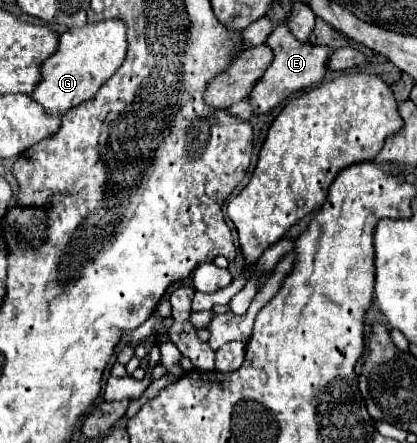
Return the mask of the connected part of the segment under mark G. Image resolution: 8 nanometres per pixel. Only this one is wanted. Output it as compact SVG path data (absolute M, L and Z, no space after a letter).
M118 20L86 24L82 28L68 28L60 36L56 54L52 54L40 68L42 78L30 94L46 114L66 114L70 108L96 96L100 86L122 66L126 58L126 30Z

